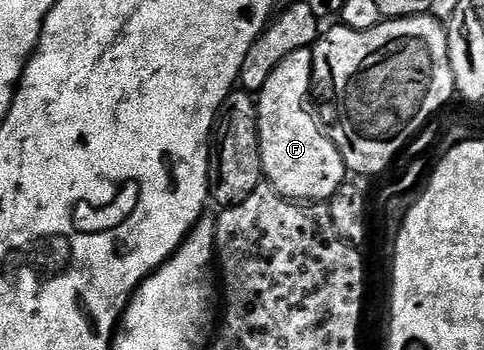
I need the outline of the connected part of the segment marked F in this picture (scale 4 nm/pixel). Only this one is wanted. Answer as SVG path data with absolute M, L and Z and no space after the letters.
M302 48L273 74L257 93L259 106L259 145L266 183L274 186L287 200L327 202L348 179L347 164L339 153L338 143L319 129L307 99L311 96L311 79L315 76L315 56L311 48Z

